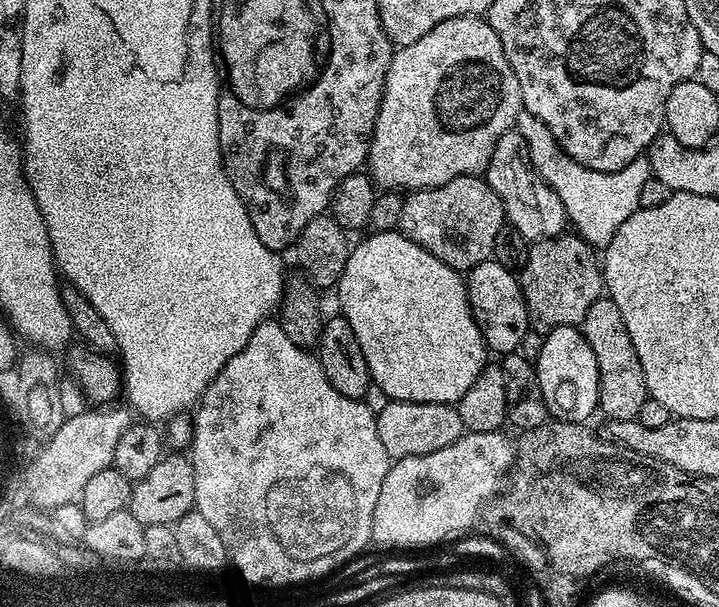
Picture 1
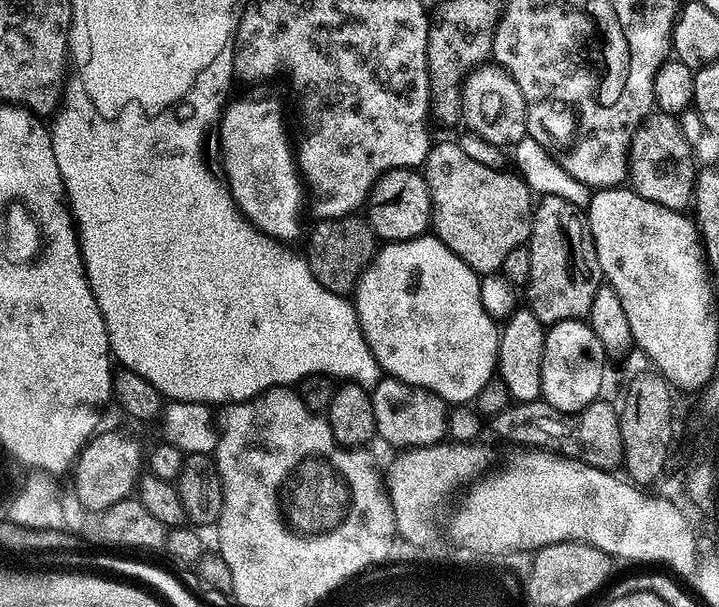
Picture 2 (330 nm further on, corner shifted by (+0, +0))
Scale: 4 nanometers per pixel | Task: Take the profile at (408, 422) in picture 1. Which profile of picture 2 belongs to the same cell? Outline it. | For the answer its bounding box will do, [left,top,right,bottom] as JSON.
[370,378,449,449]

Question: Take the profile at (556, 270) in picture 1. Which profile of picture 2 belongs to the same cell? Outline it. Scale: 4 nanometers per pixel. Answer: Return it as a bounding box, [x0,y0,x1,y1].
[526,197,602,326]

